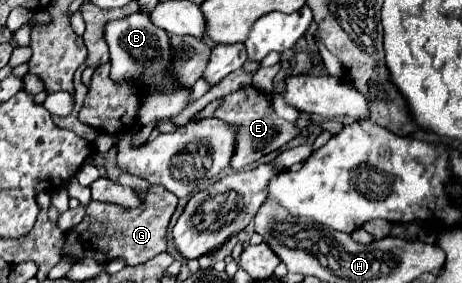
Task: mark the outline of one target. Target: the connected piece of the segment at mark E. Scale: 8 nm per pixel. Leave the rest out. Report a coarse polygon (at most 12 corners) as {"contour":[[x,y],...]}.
{"contour":[[256,87],[226,95],[214,117],[238,127],[234,169],[300,131]]}

